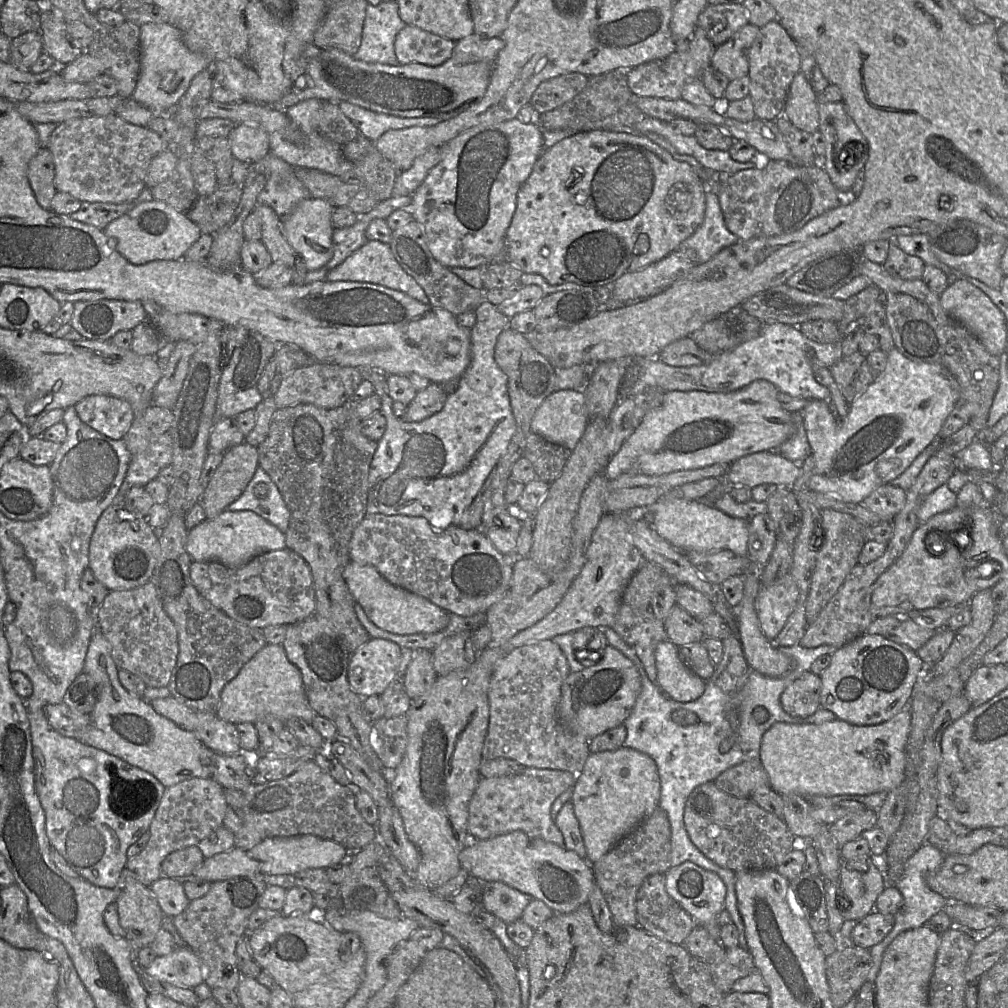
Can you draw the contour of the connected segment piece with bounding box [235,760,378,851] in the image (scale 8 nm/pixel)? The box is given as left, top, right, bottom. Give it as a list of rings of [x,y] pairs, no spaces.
[[[314,760],[301,765],[290,776],[252,784],[244,793],[243,824],[235,834],[235,846],[249,851],[267,838],[316,835],[345,848],[364,848],[378,840],[376,826],[368,824],[356,806],[355,789],[338,783]]]

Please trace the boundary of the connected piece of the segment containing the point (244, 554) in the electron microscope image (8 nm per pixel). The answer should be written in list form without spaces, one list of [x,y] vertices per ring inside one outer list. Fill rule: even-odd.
[[[231,511],[206,519],[187,532],[185,547],[196,562],[218,561],[239,568],[262,553],[286,548],[285,533],[253,511]]]

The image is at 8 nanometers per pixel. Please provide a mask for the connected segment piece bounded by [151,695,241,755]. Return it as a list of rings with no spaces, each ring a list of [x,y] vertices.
[[[171,695],[151,701],[151,706],[179,727],[193,732],[210,750],[225,755],[240,754],[236,725],[220,719],[216,713],[192,710]]]

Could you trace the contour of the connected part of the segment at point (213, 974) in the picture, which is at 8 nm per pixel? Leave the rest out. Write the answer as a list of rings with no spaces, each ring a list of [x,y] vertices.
[[[264,876],[216,881],[211,883],[204,896],[190,901],[182,913],[173,917],[180,936],[199,958],[204,982],[211,989],[236,991],[242,977],[237,967],[236,947],[246,934],[249,917],[259,908],[259,901],[267,886]]]

